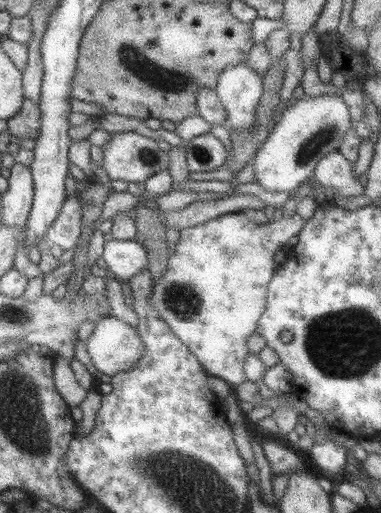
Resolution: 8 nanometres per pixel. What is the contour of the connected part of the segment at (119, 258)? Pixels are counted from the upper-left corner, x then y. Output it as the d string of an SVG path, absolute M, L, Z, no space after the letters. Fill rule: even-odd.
M112 238L103 241L101 259L104 261L103 266L109 268L119 282L131 279L148 267L147 248L134 239L121 241Z

